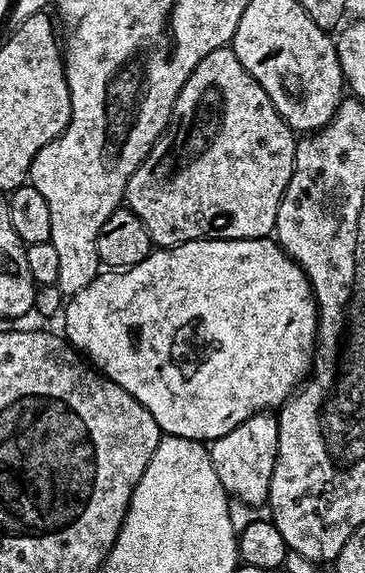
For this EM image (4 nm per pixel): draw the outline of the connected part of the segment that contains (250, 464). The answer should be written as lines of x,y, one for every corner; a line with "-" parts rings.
273,412
253,413
228,435
216,439
210,446
210,462
235,502
265,506
270,500
270,480
278,454
278,419

